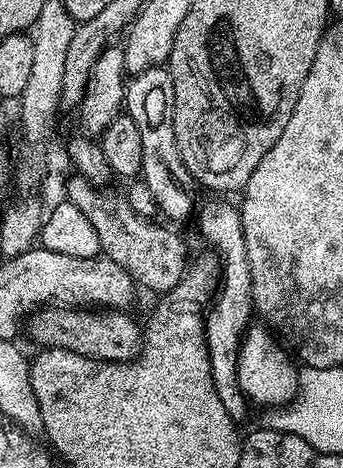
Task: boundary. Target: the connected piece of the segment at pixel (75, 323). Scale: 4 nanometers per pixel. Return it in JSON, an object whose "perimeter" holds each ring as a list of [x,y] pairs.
{"perimeter":[[[45,306],[30,317],[29,325],[31,324],[31,336],[39,344],[38,347],[63,348],[85,358],[103,360],[106,364],[125,364],[136,359],[143,348],[143,328],[140,321],[138,324],[133,317],[127,315],[131,314],[123,310],[107,310],[100,314],[84,308]]]}

